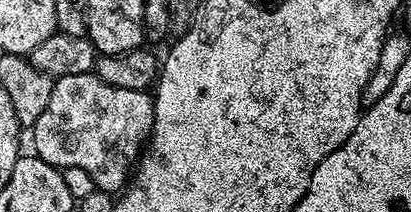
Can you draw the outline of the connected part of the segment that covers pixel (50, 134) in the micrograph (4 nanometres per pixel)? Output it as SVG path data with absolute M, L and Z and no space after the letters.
M94 72L56 78L53 96L49 96L49 105L45 107L45 112L41 112L41 116L37 116L33 127L34 153L50 166L85 168L95 182L95 189L114 195L128 185L133 167L138 163L141 151L152 135L154 123L155 104L152 95L146 90L117 88L98 78Z

